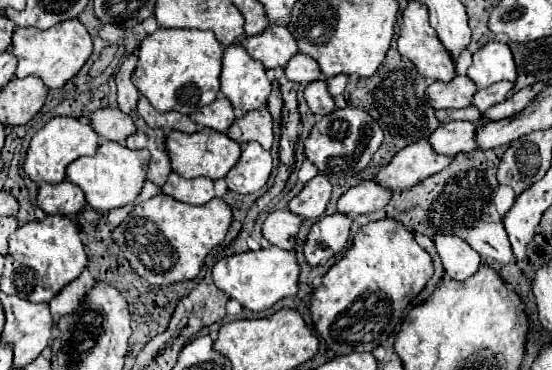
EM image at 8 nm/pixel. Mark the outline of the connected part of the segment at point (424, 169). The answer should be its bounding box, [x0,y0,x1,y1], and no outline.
[374,138,450,192]

